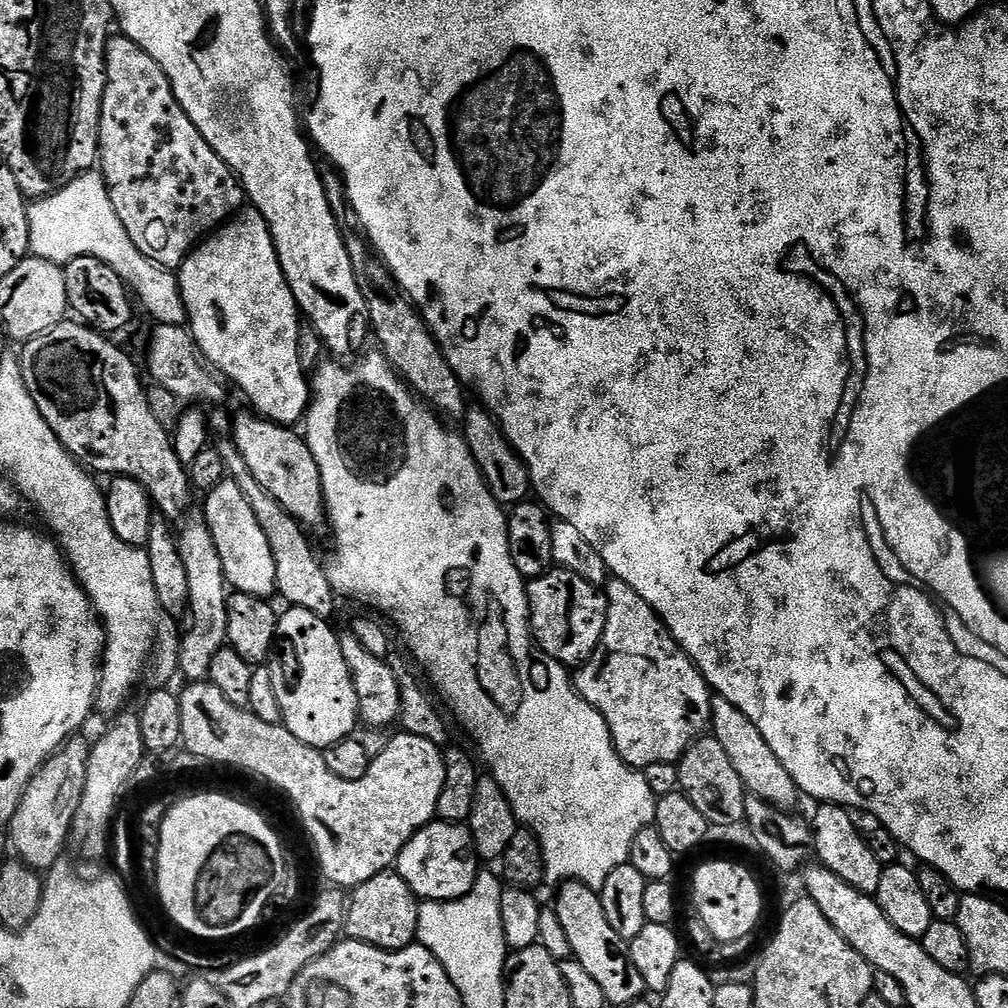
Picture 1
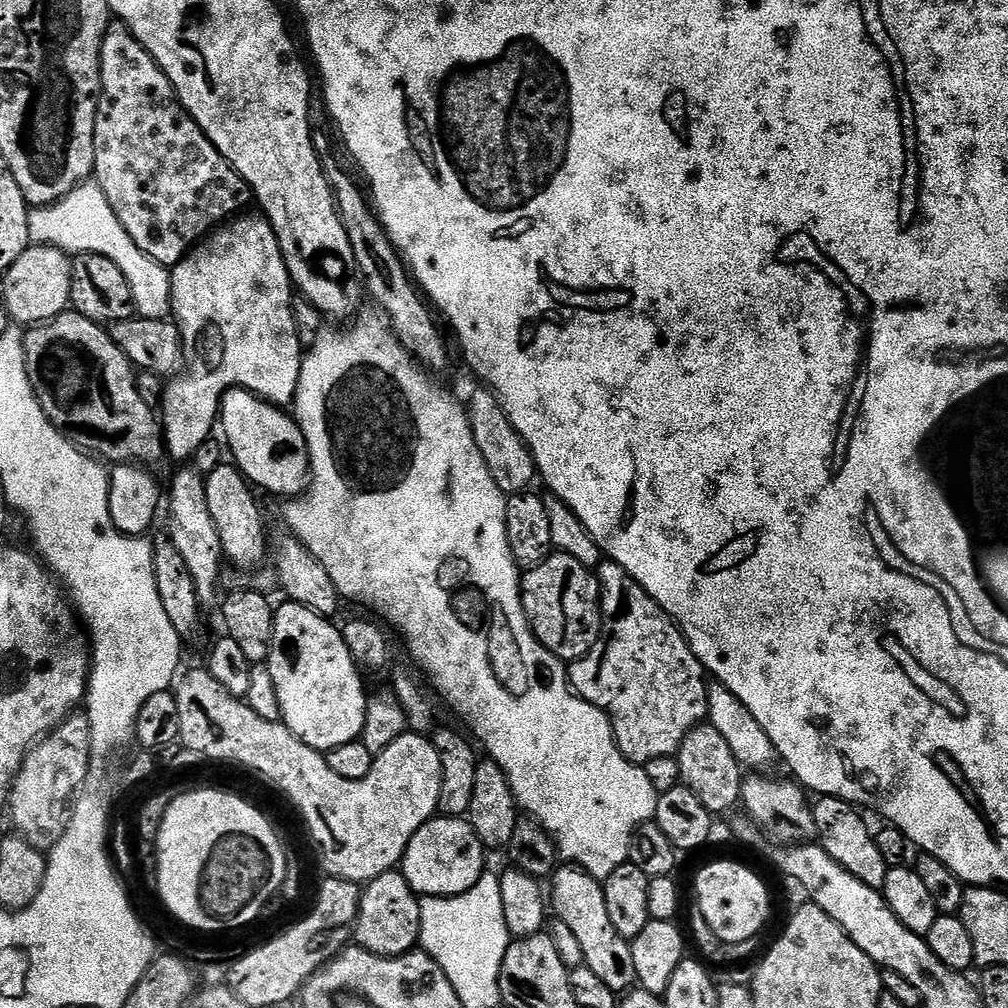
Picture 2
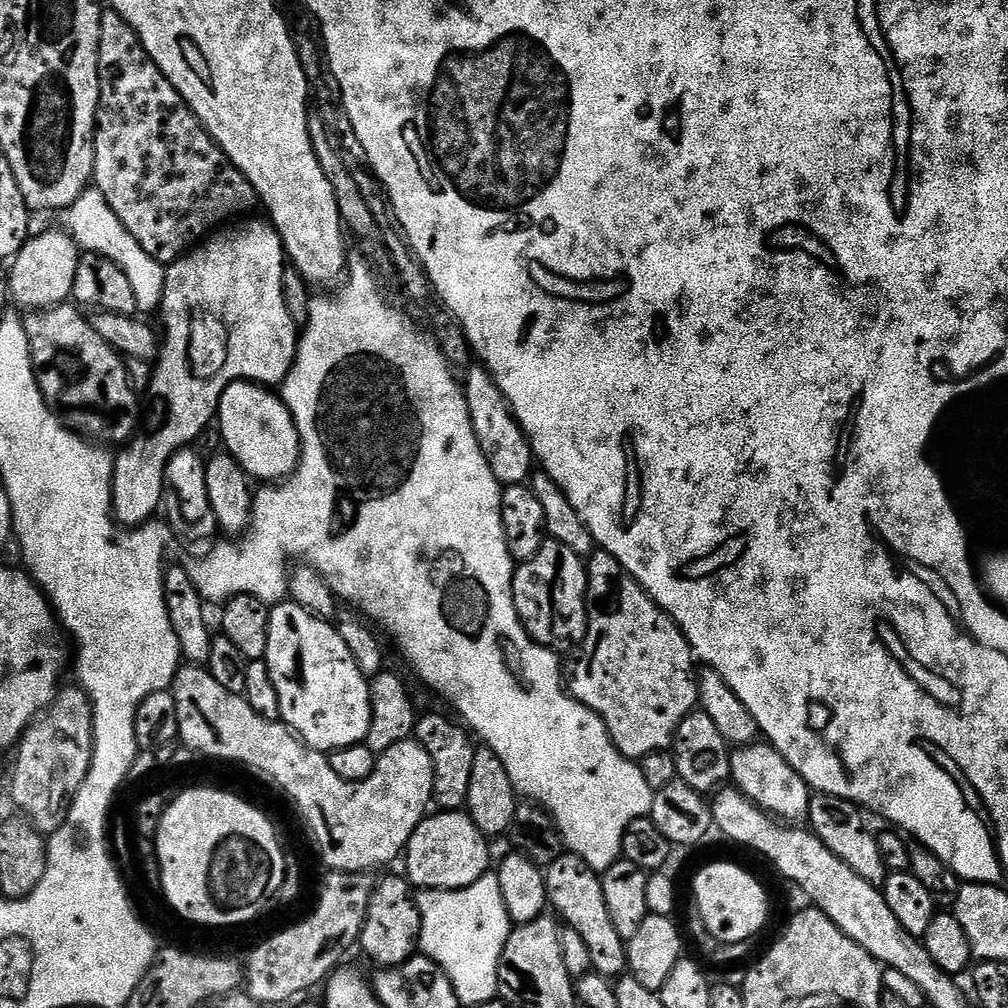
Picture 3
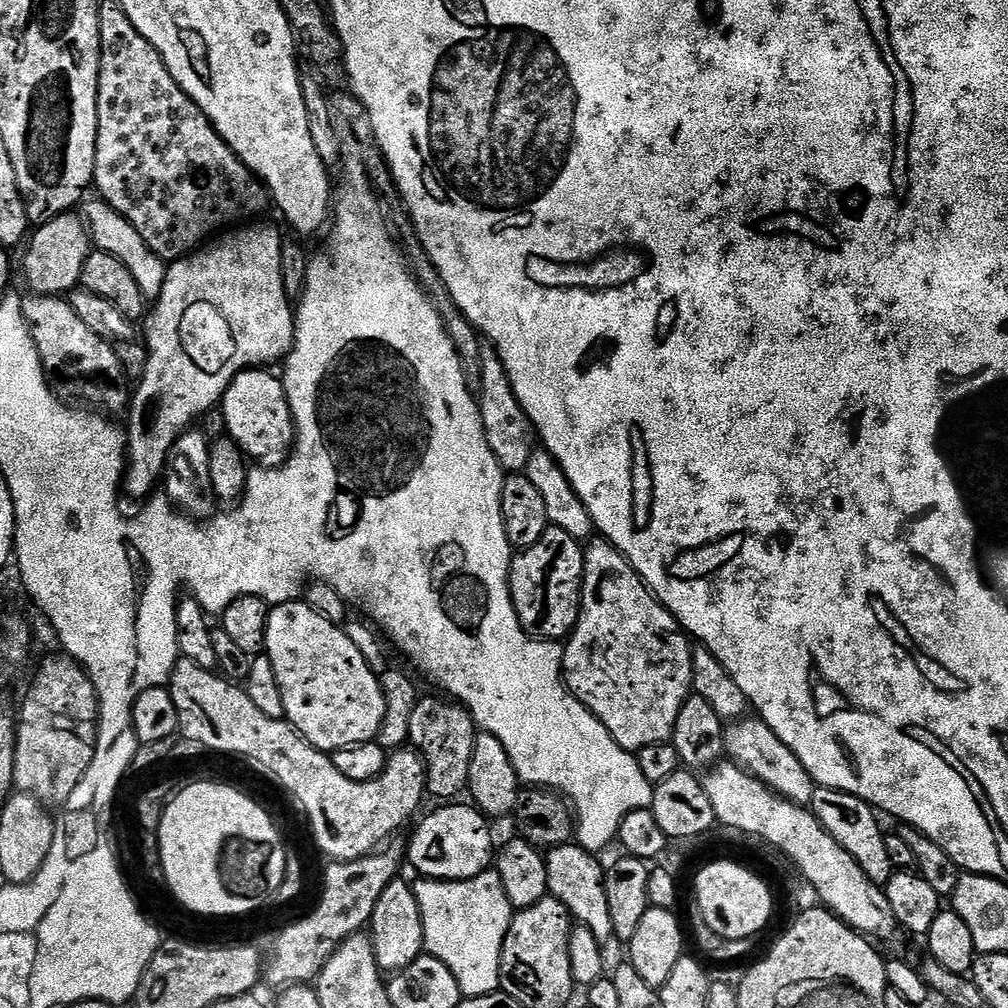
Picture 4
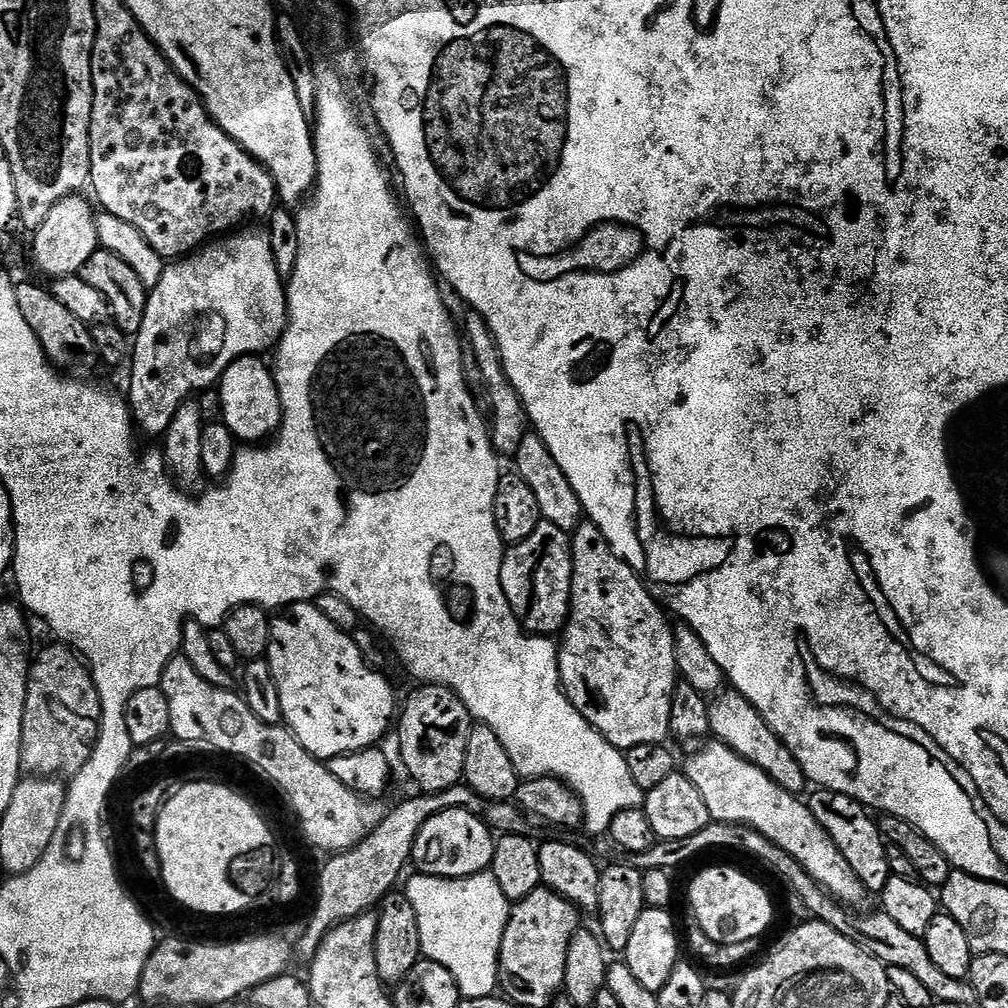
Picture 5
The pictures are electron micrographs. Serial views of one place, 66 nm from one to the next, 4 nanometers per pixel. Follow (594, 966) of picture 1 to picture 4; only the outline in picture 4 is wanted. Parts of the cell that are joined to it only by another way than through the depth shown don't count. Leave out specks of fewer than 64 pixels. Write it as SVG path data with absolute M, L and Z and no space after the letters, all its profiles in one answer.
M569 842L549 848L546 852L546 882L548 891L562 906L566 906L569 916L579 927L590 930L602 946L613 939L613 923L610 922L610 906L606 906L606 886L604 885L605 865L600 865L593 853Z

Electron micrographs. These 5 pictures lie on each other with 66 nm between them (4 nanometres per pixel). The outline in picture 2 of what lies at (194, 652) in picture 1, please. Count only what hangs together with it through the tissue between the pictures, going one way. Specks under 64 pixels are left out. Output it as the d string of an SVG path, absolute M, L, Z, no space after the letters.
M192 466L181 468L184 469L173 478L172 485L166 488L166 533L190 570L194 586L197 587L198 599L201 602L208 602L216 596L216 587L220 584L220 563L223 565L226 557L222 550L222 542L218 538L218 526L214 526L214 518L210 518L210 502L206 502L205 477Z

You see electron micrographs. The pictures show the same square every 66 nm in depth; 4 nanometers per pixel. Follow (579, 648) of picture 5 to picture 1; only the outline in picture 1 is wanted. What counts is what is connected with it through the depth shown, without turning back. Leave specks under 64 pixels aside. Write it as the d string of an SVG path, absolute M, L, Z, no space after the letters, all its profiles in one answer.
M612 578L606 585L606 595L606 626L602 630L600 645L590 659L579 665L577 672L580 673L575 673L576 693L602 714L616 743L616 755L627 767L642 770L654 762L676 764L684 751L709 731L714 693L704 681L704 675L697 670L695 662L671 636L656 611L640 597L638 590Z

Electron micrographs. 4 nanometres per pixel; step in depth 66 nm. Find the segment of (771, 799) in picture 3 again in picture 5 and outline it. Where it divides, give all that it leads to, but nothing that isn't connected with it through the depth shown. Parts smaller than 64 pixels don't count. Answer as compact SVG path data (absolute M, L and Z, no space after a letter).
M724 690L709 703L711 735L719 743L734 750L744 760L758 766L771 780L778 782L786 791L793 794L803 793L806 777L802 766L794 754L774 734L774 730L762 718L762 714L742 693L735 690Z

